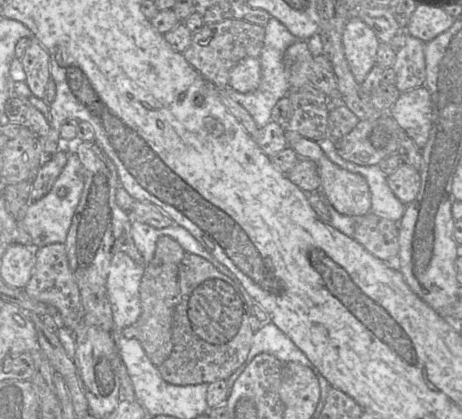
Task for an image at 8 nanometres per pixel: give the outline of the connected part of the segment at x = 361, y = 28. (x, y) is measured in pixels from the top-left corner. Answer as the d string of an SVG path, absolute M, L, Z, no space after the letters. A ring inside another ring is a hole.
M358 16L345 24L342 36L344 55L358 84L361 84L376 65L380 44L374 31Z

